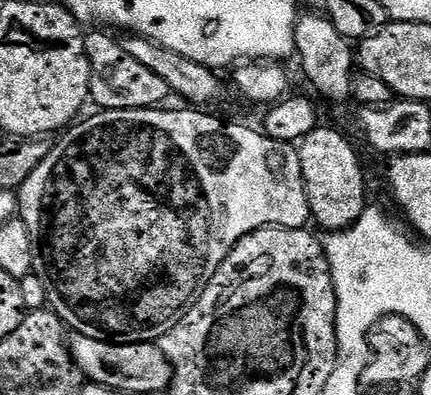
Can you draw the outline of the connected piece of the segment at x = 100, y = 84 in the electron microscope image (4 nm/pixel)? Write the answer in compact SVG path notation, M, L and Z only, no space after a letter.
M96 29L100 31L87 32L84 35L84 44L86 45L86 57L90 61L90 85L88 93L91 102L101 111L146 111L149 109L159 108L167 99L170 99L170 92L166 81L162 81L162 77L158 77L151 69L146 69L146 65L141 65L138 61L134 61L134 57L130 57L130 53L126 53L126 49L122 49L120 39L114 37L111 39L107 35L107 30Z

